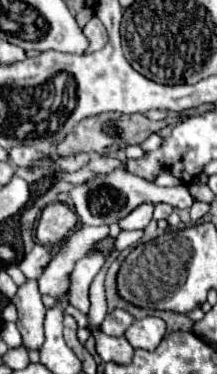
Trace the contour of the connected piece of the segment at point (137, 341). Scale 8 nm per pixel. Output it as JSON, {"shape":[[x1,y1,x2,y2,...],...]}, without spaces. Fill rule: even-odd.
{"shape":[[157,316,135,320,125,332,125,338,133,348,143,348,147,352,153,352,163,336,165,336,165,322]]}

